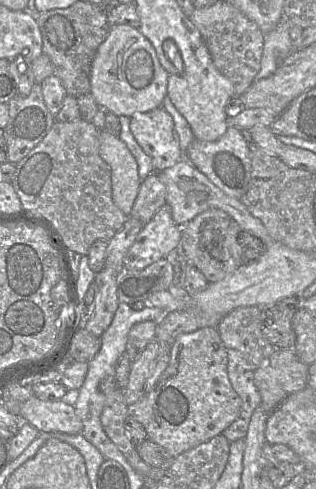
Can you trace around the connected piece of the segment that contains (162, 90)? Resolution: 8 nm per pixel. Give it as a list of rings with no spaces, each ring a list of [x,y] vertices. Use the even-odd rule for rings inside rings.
[[[129,25],[111,26],[107,38],[98,47],[90,72],[90,93],[96,103],[105,111],[115,115],[131,117],[135,113],[145,113],[162,106],[167,96],[168,73],[162,67],[151,42]]]

